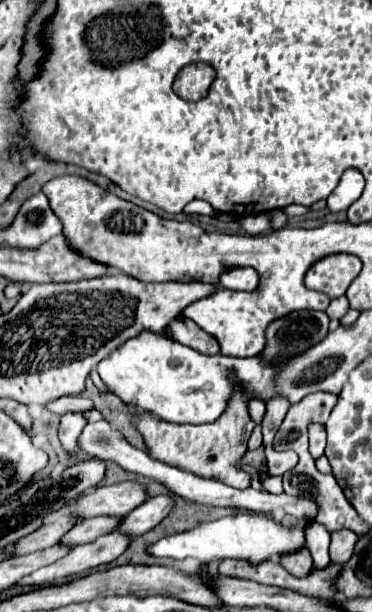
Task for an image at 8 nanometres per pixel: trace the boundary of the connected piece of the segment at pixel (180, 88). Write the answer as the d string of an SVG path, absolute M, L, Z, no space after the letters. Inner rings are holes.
M197 62L183 68L175 78L173 90L179 98L186 101L197 102L205 98L211 82L215 78L215 70L209 64Z

